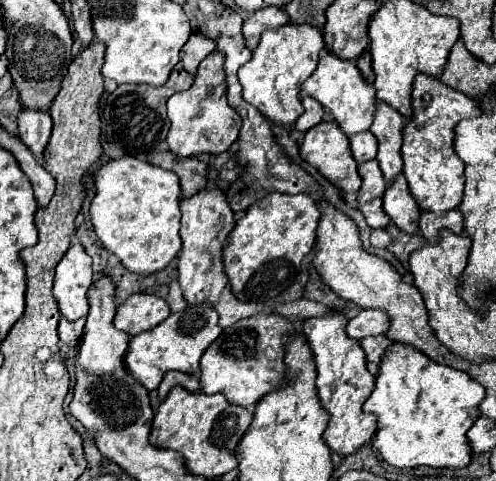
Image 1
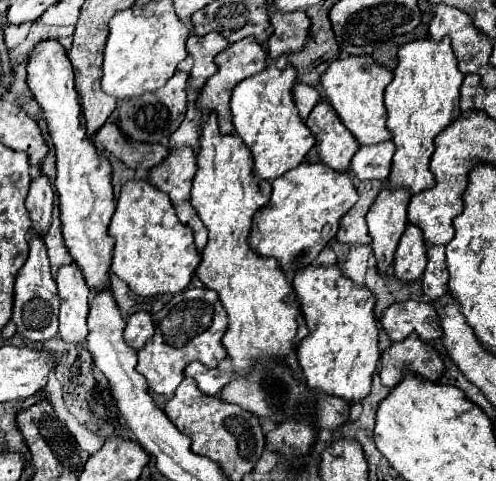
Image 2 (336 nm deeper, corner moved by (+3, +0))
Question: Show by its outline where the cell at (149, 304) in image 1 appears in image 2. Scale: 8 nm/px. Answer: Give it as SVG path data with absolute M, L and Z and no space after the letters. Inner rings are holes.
M140 311L140 313L134 313L128 317L126 329L124 329L124 341L134 351L140 351L144 347L144 343L152 337L152 333L154 333L152 317L148 313Z

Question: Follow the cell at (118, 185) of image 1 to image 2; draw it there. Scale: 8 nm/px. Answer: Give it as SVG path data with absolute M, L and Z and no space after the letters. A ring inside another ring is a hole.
M144 179L128 181L122 187L110 223L110 235L116 241L112 273L126 281L130 291L140 297L178 293L186 289L202 259L194 245L192 229L178 221L176 209L166 193L148 185Z

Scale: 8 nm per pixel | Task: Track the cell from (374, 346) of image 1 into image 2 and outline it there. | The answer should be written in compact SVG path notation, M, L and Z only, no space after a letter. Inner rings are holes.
M410 335L402 343L392 343L392 347L382 353L382 385L394 389L402 381L406 365L410 365L410 373L428 381L438 381L444 375L444 361L440 353L432 345Z

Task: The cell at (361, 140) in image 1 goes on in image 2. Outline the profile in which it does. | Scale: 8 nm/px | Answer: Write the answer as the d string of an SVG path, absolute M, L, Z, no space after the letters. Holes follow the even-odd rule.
M392 141L360 147L358 153L352 157L350 169L360 181L370 181L370 179L386 181L386 177L390 175L394 151L396 147Z

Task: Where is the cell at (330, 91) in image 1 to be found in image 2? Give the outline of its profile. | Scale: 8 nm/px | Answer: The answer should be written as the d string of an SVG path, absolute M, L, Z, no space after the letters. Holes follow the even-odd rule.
M342 57L332 61L328 71L322 75L322 89L338 113L340 121L352 131L360 145L374 145L388 141L392 133L386 127L386 107L384 107L384 89L392 81L392 71L374 63L372 57Z

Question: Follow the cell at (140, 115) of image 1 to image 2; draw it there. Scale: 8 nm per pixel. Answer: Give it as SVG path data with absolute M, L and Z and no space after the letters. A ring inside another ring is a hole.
M176 71L174 77L158 91L158 93L144 93L140 97L124 99L120 103L120 129L134 141L160 141L166 135L172 135L184 115L186 115L186 81L188 75L182 71Z

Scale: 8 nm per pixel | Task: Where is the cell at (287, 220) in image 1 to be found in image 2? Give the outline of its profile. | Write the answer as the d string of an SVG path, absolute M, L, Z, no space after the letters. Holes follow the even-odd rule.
M304 161L272 181L270 203L254 215L250 247L262 257L274 257L286 273L308 267L336 235L340 217L344 217L356 201L358 193L348 171L338 173L322 163Z

